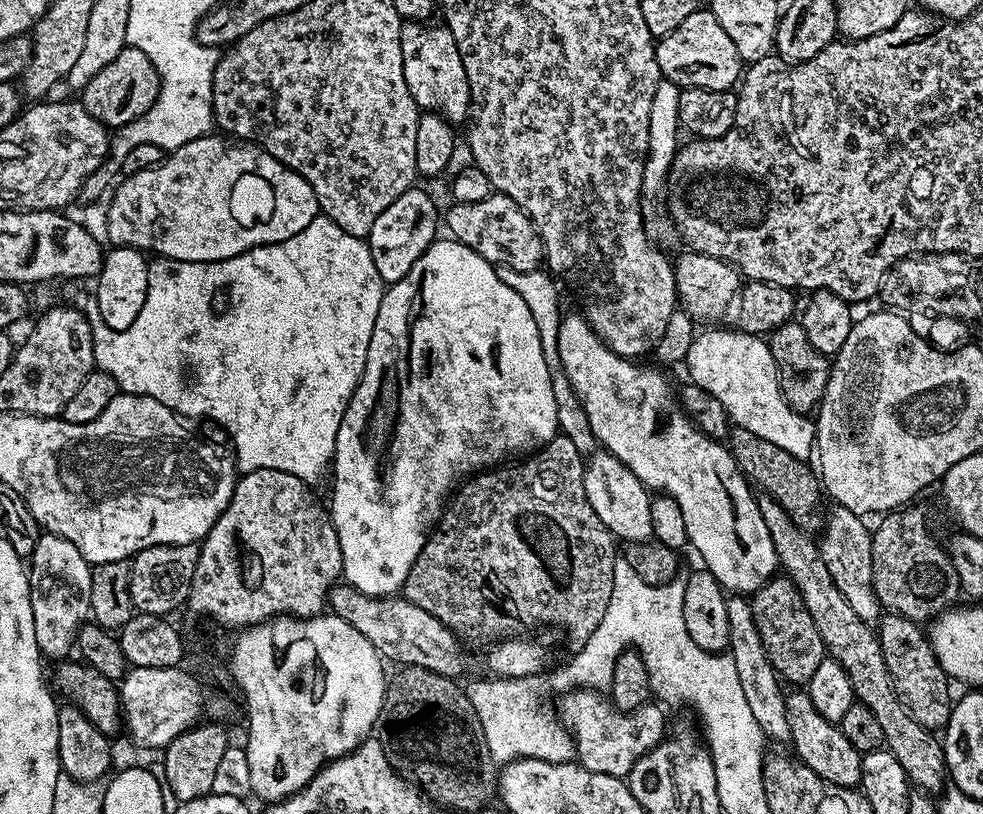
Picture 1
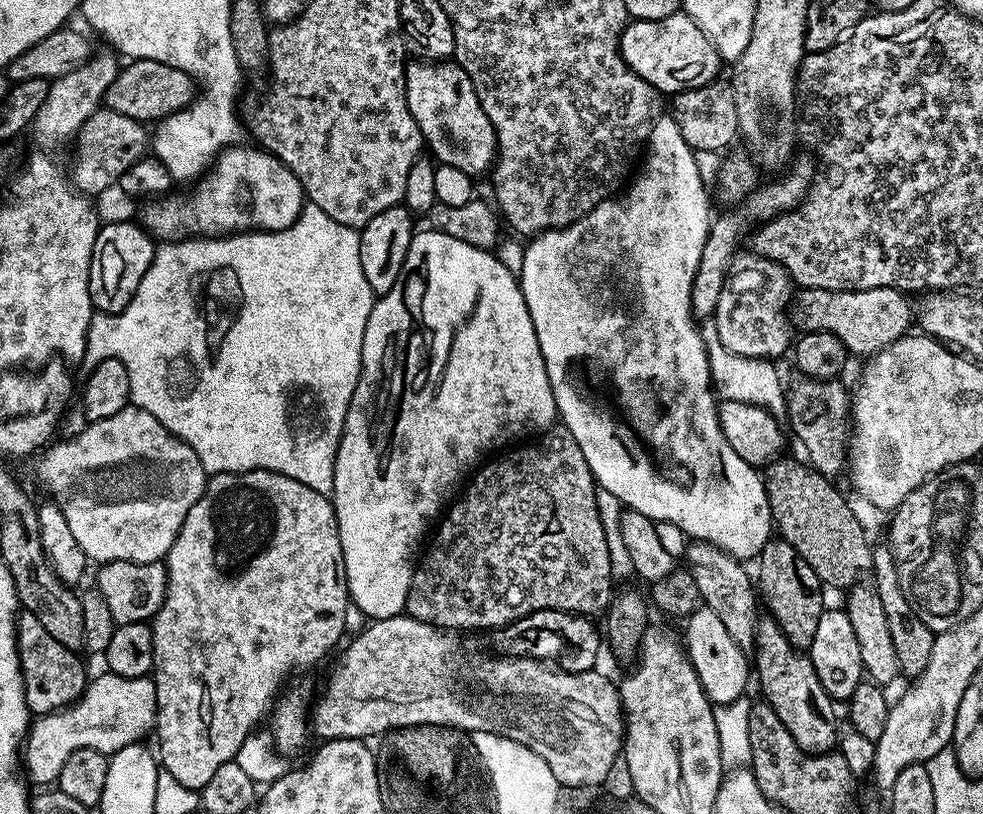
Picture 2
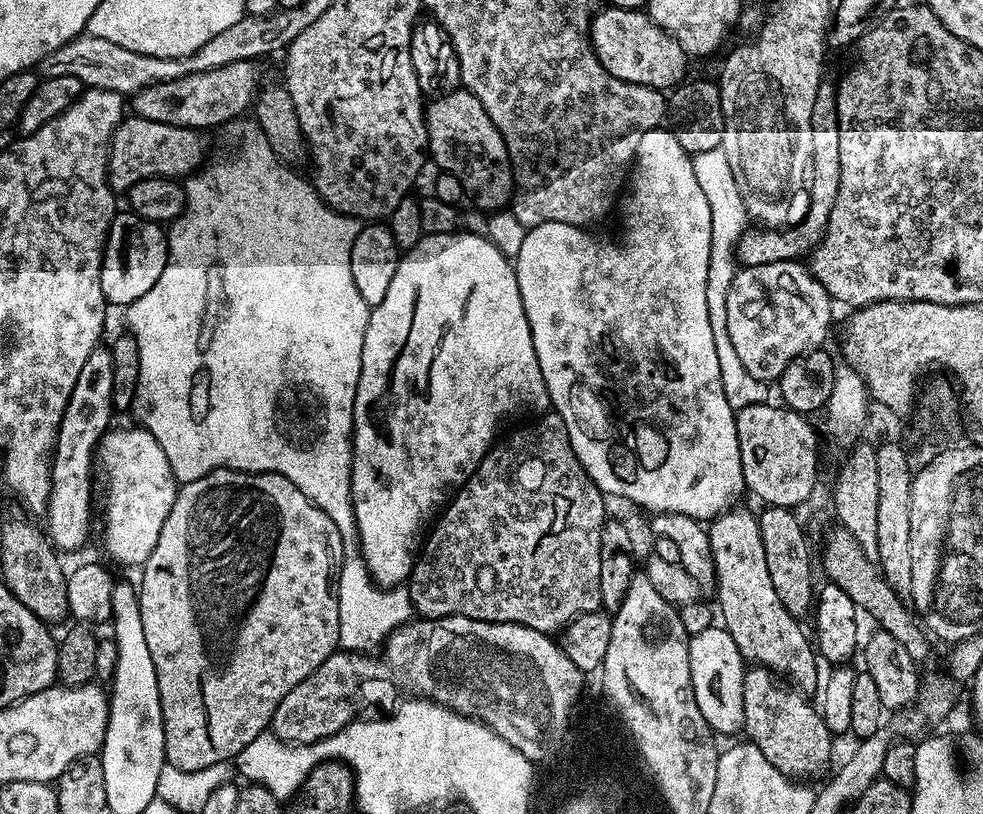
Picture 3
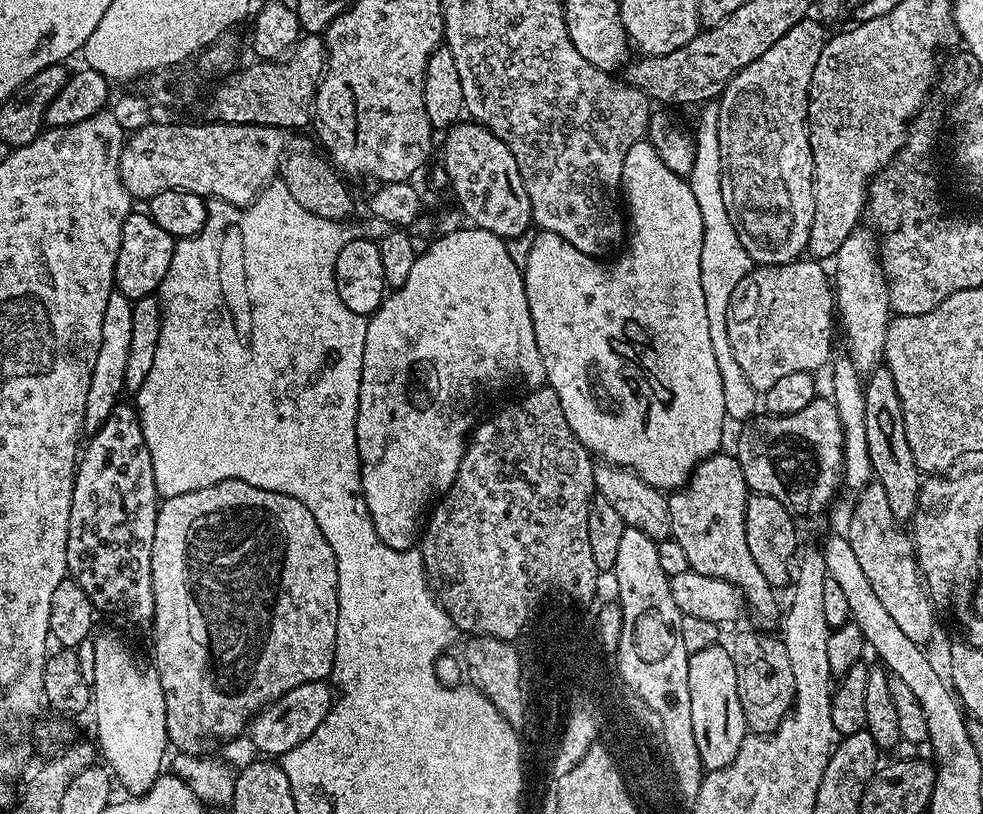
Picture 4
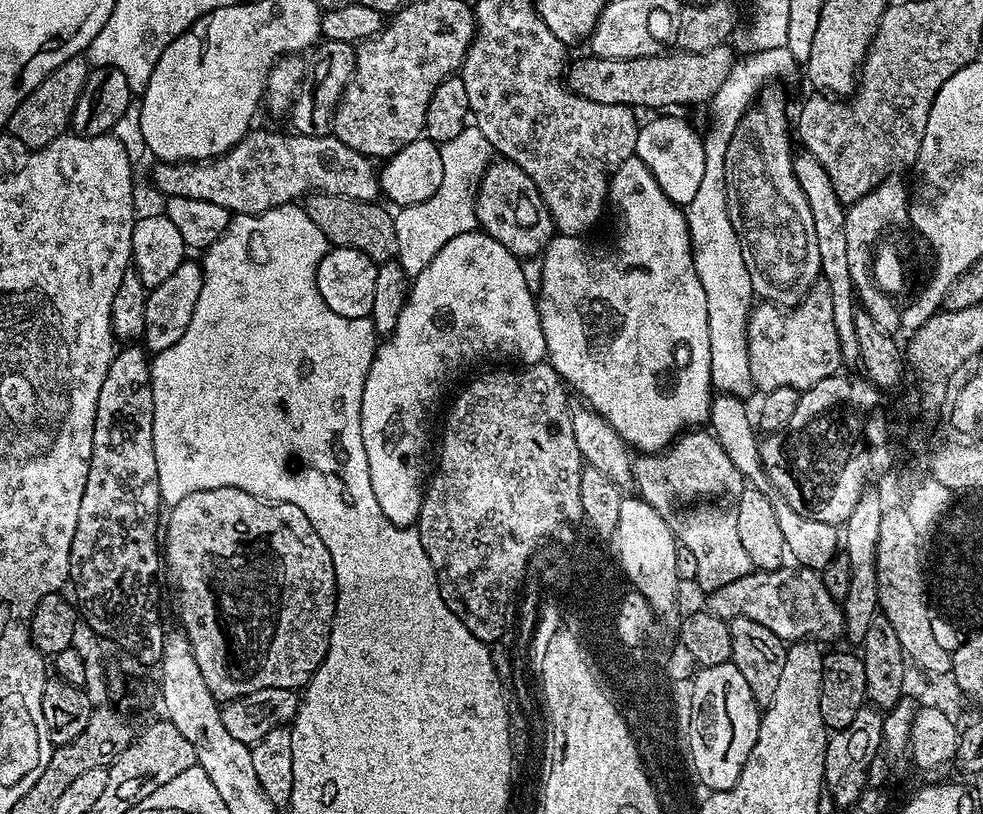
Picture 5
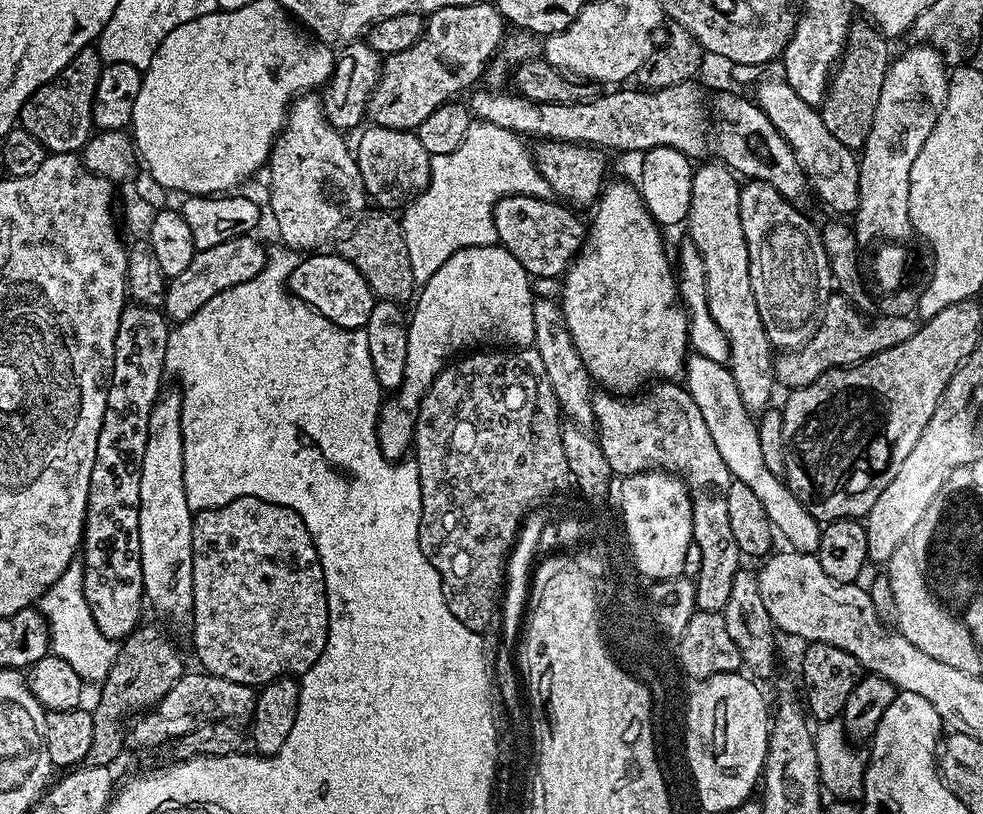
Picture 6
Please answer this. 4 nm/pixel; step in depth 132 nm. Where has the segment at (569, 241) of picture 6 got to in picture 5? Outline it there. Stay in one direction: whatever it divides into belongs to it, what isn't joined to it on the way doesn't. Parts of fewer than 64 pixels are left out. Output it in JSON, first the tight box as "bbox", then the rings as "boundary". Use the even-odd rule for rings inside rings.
{"bbox":[476,159,554,258],"boundary":[[[493,159],[482,174],[476,191],[476,222],[490,238],[502,242],[518,258],[536,258],[547,248],[554,235],[552,215],[530,182],[530,174],[512,160]]]}

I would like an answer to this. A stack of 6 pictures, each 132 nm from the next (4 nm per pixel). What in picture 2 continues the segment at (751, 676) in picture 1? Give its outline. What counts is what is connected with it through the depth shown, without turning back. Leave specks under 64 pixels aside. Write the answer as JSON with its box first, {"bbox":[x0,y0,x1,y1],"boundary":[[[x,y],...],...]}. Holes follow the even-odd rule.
{"bbox":[686,540,758,649],"boundary":[[[701,540],[689,543],[686,553],[686,567],[691,572],[694,582],[698,582],[703,607],[714,610],[714,614],[718,614],[722,626],[726,626],[726,631],[730,633],[733,645],[737,649],[755,649],[758,592],[754,587],[753,577],[751,580],[747,570],[744,569],[747,567],[730,554],[723,552],[721,548],[715,548],[713,544],[707,544]]]}

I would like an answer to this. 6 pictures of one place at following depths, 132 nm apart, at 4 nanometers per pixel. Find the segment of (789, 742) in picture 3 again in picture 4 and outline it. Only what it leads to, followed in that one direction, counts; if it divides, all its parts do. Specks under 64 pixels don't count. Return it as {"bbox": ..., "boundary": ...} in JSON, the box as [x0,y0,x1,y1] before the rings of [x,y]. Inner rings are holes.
{"bbox":[730,632,794,734],"boundary":[[[740,632],[730,643],[734,674],[738,686],[738,698],[742,702],[742,714],[748,723],[749,733],[771,734],[784,720],[784,715],[792,709],[794,694],[794,674],[790,670],[790,658],[786,646],[779,635],[771,636],[768,632]]]}

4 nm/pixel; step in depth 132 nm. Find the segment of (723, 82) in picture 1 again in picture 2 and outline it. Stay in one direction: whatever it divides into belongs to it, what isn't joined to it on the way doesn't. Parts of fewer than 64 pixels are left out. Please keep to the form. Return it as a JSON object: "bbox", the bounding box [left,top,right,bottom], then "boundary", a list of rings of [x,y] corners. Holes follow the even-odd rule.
{"bbox":[620,10,722,94],"boundary":[[[683,10],[657,20],[632,20],[624,27],[624,33],[620,36],[620,53],[630,70],[634,70],[638,78],[650,82],[650,86],[654,86],[661,94],[675,94],[706,86],[721,75],[722,61],[718,50],[712,45],[710,38],[702,30],[698,30],[698,26],[694,26],[694,22]]]}

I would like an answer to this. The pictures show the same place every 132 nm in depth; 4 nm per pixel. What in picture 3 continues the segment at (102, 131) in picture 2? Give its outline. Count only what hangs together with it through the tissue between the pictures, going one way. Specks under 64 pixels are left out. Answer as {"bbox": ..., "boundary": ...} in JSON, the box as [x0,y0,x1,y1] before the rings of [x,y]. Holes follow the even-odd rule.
{"bbox":[108,114,205,194],"boundary":[[[132,114],[121,120],[112,135],[112,145],[108,151],[108,184],[117,194],[127,193],[134,182],[146,178],[167,176],[187,178],[205,163],[204,140],[195,128],[166,126],[166,122],[150,122],[146,118]]]}

